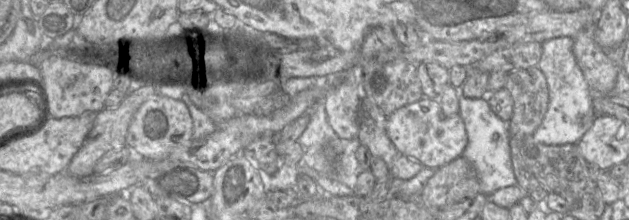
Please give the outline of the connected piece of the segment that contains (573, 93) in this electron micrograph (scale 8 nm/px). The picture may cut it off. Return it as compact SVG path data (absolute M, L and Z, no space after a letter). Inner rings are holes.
M568 36L552 38L542 43L542 55L537 67L547 81L549 105L540 126L532 134L536 143L577 144L595 119L593 92L576 62L573 45L574 38Z

